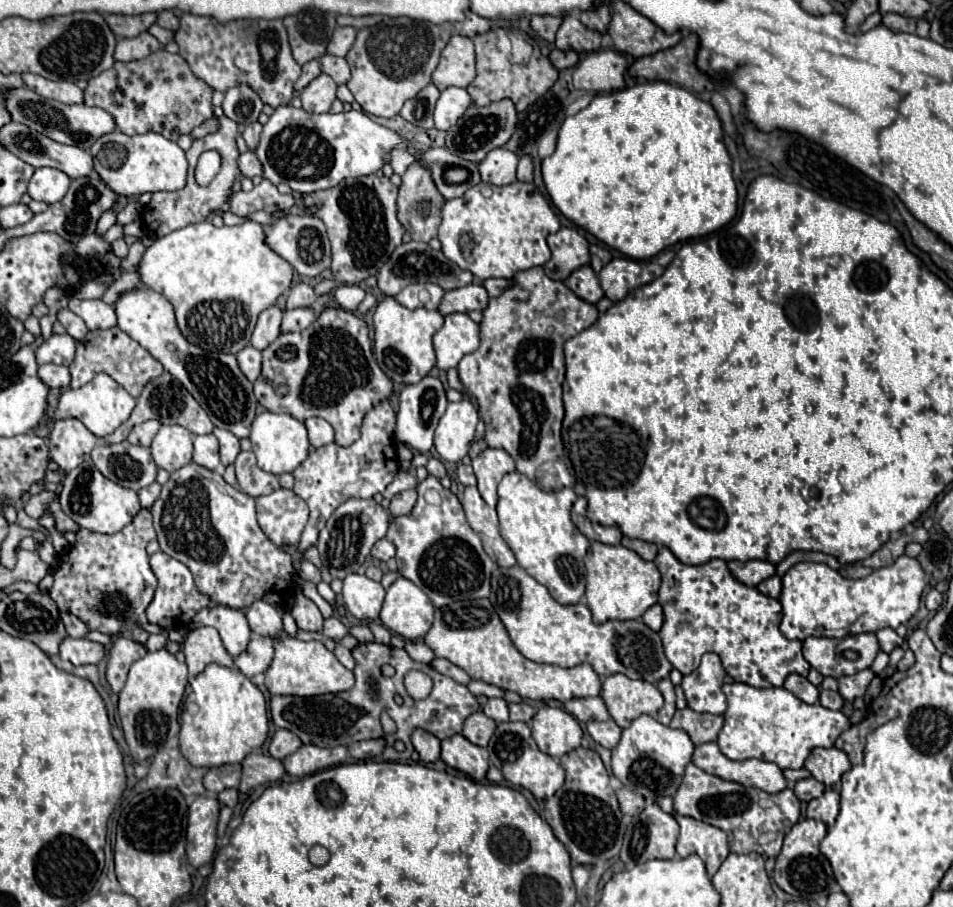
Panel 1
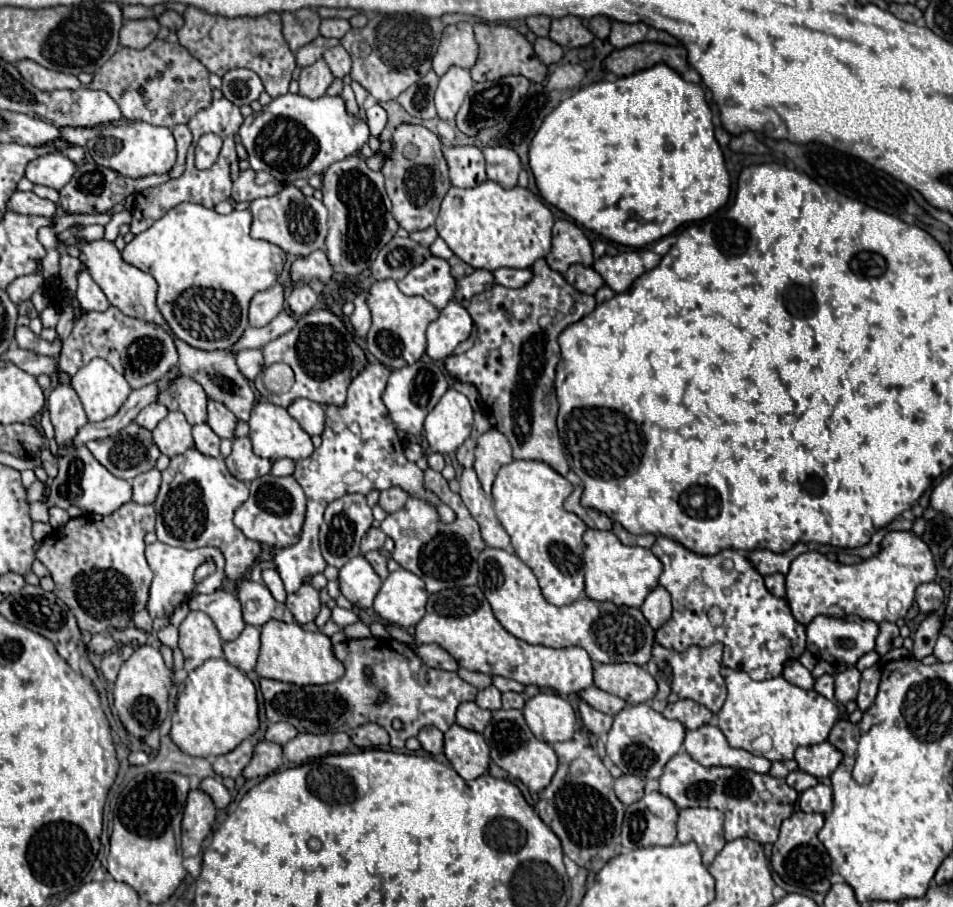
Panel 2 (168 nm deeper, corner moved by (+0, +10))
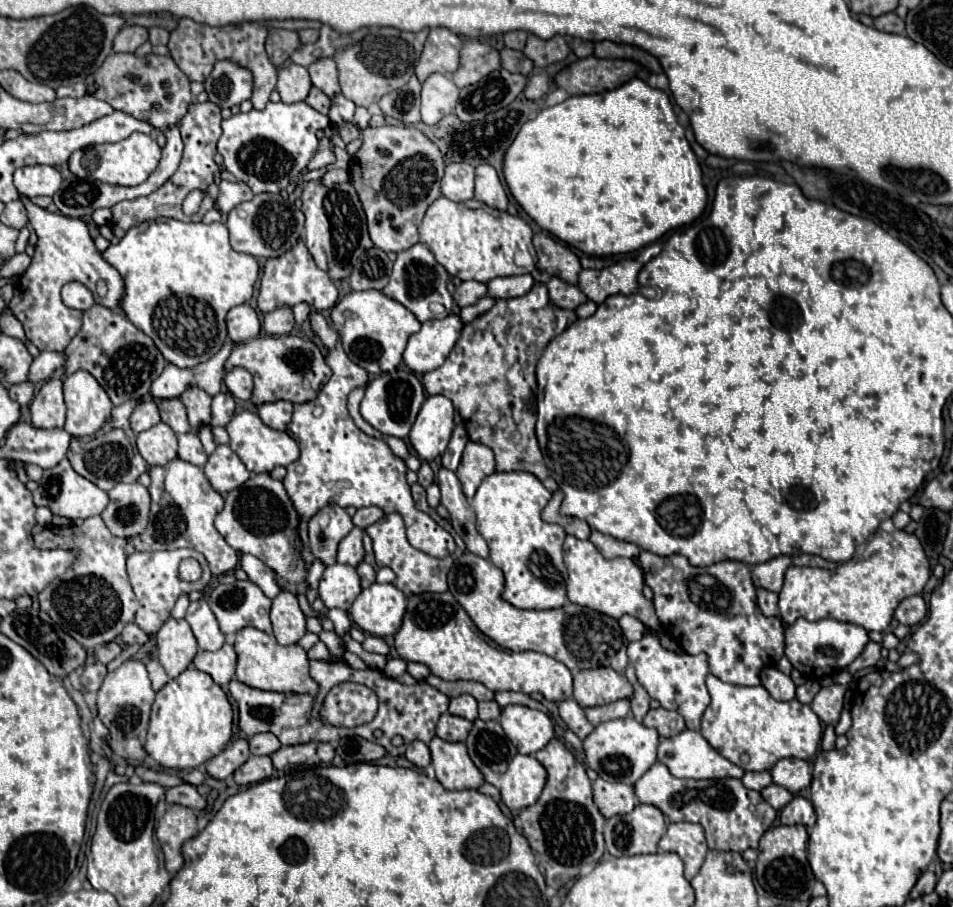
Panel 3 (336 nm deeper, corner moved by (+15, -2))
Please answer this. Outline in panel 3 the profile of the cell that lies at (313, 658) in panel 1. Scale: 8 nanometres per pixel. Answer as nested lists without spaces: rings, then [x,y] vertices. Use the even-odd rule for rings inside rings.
[[[248,626],[236,634],[234,648],[238,654],[238,666],[236,666],[238,682],[248,684],[248,686],[258,688],[258,690],[294,692],[294,694],[316,696],[320,686],[308,674],[308,656],[300,644],[282,646],[276,642],[276,638],[272,634],[266,634],[266,632],[260,632],[258,628]]]

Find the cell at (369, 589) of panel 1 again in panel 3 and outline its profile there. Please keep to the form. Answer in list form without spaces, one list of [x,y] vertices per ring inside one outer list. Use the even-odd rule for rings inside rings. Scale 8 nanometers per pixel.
[[[334,564],[328,566],[320,578],[318,594],[326,608],[340,608],[348,612],[352,608],[352,602],[360,596],[360,578],[356,574],[356,568],[346,564]]]

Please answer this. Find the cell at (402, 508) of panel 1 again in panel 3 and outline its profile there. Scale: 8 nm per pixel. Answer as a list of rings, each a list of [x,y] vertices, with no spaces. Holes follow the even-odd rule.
[[[366,506],[366,508],[360,508],[360,510],[354,514],[352,522],[354,522],[358,528],[366,528],[366,526],[378,522],[382,516],[384,516],[382,508],[378,508],[378,506]]]

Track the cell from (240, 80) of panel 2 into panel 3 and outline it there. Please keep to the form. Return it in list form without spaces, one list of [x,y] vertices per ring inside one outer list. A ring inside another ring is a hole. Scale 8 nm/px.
[[[228,60],[216,62],[204,84],[208,100],[220,108],[238,106],[252,96],[252,74]]]

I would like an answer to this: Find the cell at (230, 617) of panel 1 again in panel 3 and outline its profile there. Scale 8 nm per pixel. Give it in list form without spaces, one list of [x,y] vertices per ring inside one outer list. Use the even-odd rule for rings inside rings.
[[[204,600],[190,602],[186,610],[186,622],[190,624],[200,650],[220,650],[224,644],[224,634],[218,628],[218,620]]]

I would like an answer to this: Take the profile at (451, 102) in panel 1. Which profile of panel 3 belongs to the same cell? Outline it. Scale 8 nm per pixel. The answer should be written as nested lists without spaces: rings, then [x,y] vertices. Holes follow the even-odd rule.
[[[432,74],[422,84],[422,122],[438,124],[444,116],[454,112],[458,88],[446,74]]]

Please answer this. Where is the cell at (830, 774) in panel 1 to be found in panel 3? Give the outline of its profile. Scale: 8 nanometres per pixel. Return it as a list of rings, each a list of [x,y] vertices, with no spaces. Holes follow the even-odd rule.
[[[798,758],[778,760],[774,764],[774,768],[770,770],[770,774],[778,786],[784,786],[786,790],[790,790],[794,794],[808,788],[812,782],[810,764],[806,760],[798,760]]]

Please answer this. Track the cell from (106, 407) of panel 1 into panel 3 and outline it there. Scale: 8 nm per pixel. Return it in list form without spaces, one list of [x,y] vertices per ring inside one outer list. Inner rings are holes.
[[[78,370],[74,374],[70,374],[66,380],[64,380],[64,402],[66,402],[66,424],[64,424],[64,430],[72,436],[94,436],[102,426],[104,422],[110,418],[112,414],[112,400],[108,398],[108,394],[104,392],[104,388],[96,382],[96,378],[84,370]]]

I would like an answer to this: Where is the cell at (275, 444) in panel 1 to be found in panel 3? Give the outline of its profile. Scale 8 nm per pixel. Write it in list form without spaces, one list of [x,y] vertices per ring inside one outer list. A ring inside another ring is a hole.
[[[240,412],[236,414],[230,424],[226,426],[228,434],[230,434],[230,448],[238,454],[238,458],[242,460],[242,464],[246,466],[246,470],[250,472],[256,472],[256,474],[262,474],[262,472],[270,472],[278,466],[290,466],[292,462],[298,460],[300,456],[300,450],[298,450],[298,444],[290,438],[288,432],[278,432],[278,430],[272,430],[268,428],[260,416],[256,412]]]

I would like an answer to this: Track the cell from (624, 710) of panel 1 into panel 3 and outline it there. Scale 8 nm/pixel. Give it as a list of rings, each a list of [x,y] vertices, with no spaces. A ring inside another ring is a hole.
[[[612,668],[578,670],[574,674],[574,698],[582,708],[602,706],[622,698],[632,698],[634,690],[624,674]]]

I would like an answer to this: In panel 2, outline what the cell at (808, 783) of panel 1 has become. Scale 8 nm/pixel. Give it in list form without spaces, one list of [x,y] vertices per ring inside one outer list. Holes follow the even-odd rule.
[[[801,770],[791,772],[785,780],[787,780],[787,784],[789,784],[791,788],[795,788],[797,792],[803,792],[803,790],[807,790],[807,788],[813,788],[813,786],[819,782],[817,778],[813,778],[811,774],[805,774],[805,772],[801,772]]]

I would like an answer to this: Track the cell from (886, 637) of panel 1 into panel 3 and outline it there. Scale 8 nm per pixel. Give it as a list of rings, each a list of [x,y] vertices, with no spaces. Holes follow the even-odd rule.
[[[868,642],[866,644],[866,648],[864,648],[864,652],[846,668],[850,674],[854,674],[854,672],[858,672],[858,670],[864,670],[864,668],[874,668],[878,662],[880,662],[880,644],[876,644],[876,642]]]

